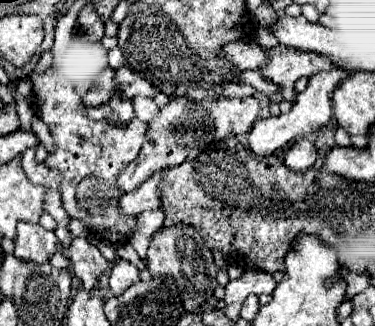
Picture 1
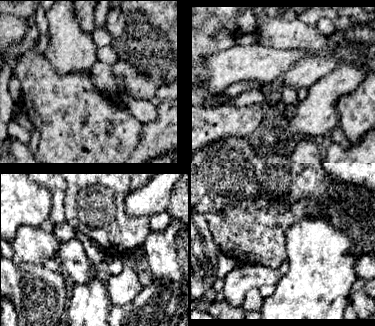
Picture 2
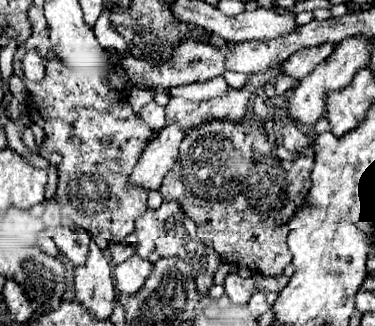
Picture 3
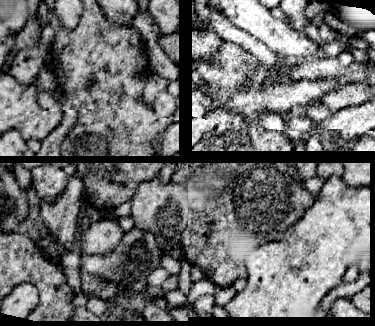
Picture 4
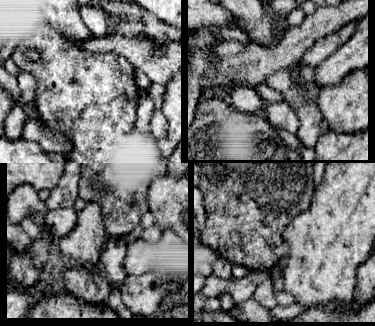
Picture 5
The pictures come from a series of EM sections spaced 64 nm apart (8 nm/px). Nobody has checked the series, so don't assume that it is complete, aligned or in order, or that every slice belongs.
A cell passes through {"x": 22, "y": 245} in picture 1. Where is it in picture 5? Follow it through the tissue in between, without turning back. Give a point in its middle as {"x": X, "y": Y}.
{"x": 24, "y": 203}

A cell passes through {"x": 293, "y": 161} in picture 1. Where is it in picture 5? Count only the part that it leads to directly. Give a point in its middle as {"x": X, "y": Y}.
{"x": 280, "y": 115}

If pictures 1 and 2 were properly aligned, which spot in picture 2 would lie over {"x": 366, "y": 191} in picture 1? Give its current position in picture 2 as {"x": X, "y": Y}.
{"x": 369, "y": 184}

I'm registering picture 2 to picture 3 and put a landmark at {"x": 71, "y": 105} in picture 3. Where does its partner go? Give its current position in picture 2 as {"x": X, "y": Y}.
{"x": 68, "y": 105}

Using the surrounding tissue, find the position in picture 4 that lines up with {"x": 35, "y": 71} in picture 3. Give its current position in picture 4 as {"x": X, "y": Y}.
{"x": 66, "y": 18}

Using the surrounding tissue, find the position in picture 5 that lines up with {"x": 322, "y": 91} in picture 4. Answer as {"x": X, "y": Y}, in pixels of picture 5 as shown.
{"x": 290, "y": 56}

